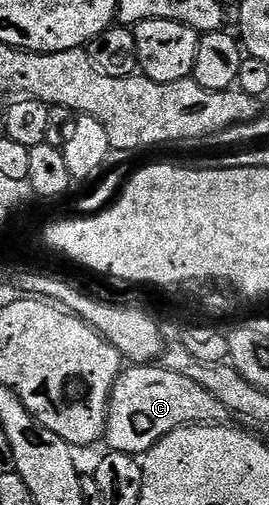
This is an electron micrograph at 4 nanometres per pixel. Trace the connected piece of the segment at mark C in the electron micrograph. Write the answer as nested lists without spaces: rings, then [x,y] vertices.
[[[133,364],[122,369],[111,392],[104,441],[109,442],[110,451],[144,456],[155,443],[182,426],[225,424],[230,418],[228,408],[195,380],[171,372],[164,364]]]

